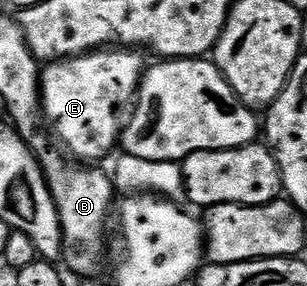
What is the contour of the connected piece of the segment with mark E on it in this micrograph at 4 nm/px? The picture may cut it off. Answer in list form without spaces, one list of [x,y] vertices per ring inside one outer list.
[[[102,49],[74,59],[58,59],[42,70],[44,122],[49,122],[48,130],[61,138],[60,146],[74,160],[101,161],[97,159],[118,146],[127,122],[127,108],[136,100],[141,77],[147,70],[147,63],[137,55],[133,49]]]

